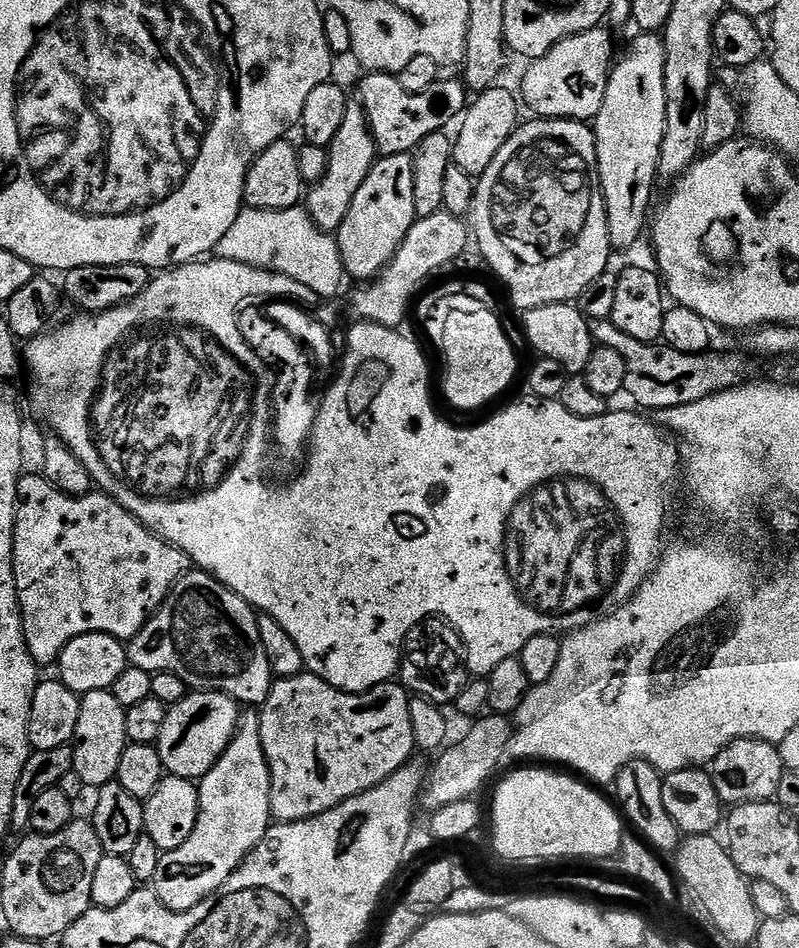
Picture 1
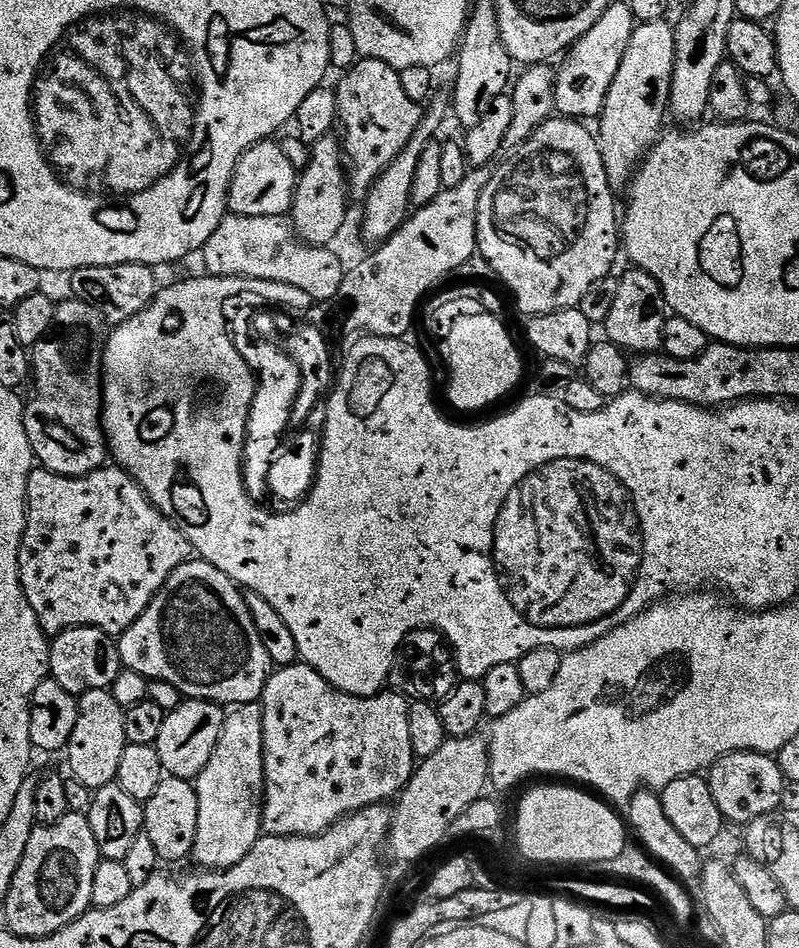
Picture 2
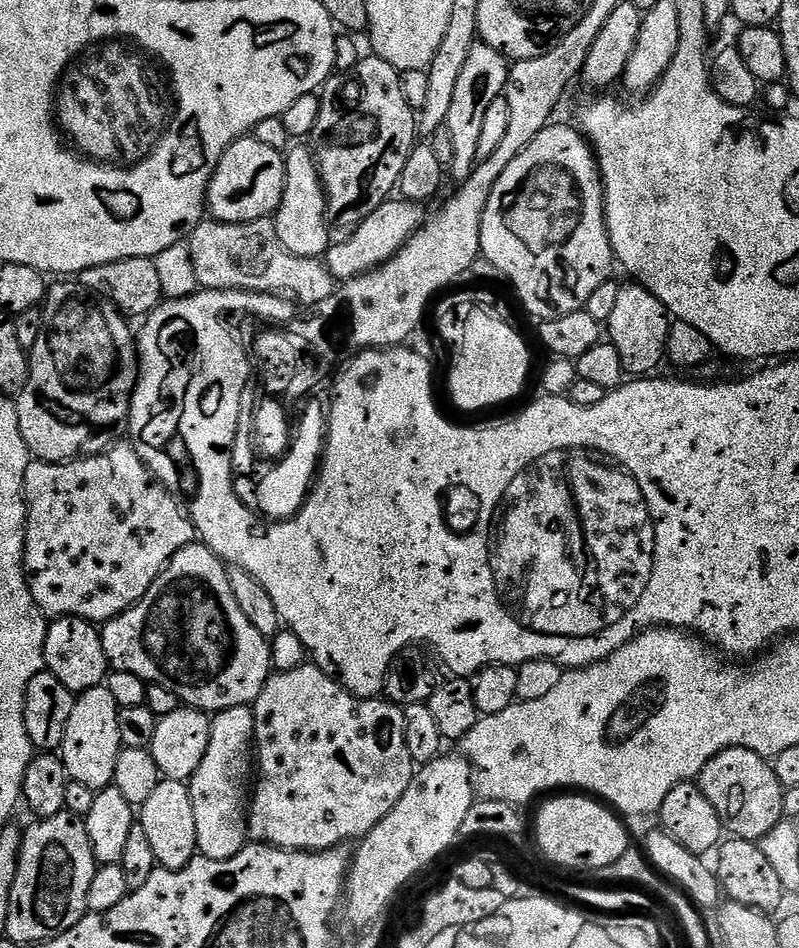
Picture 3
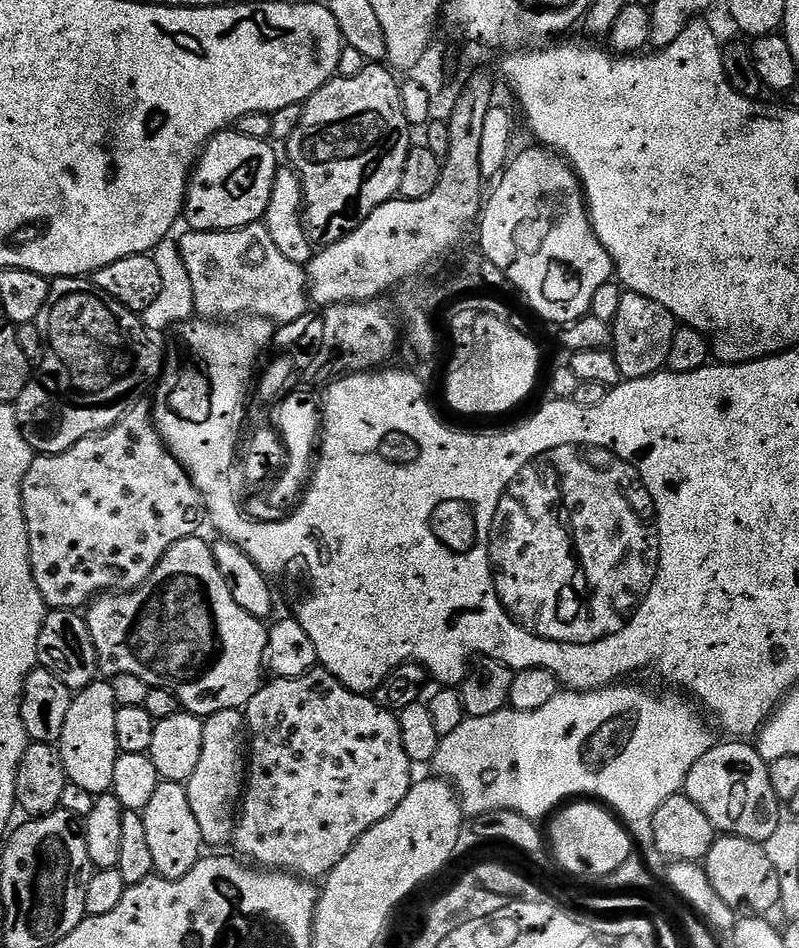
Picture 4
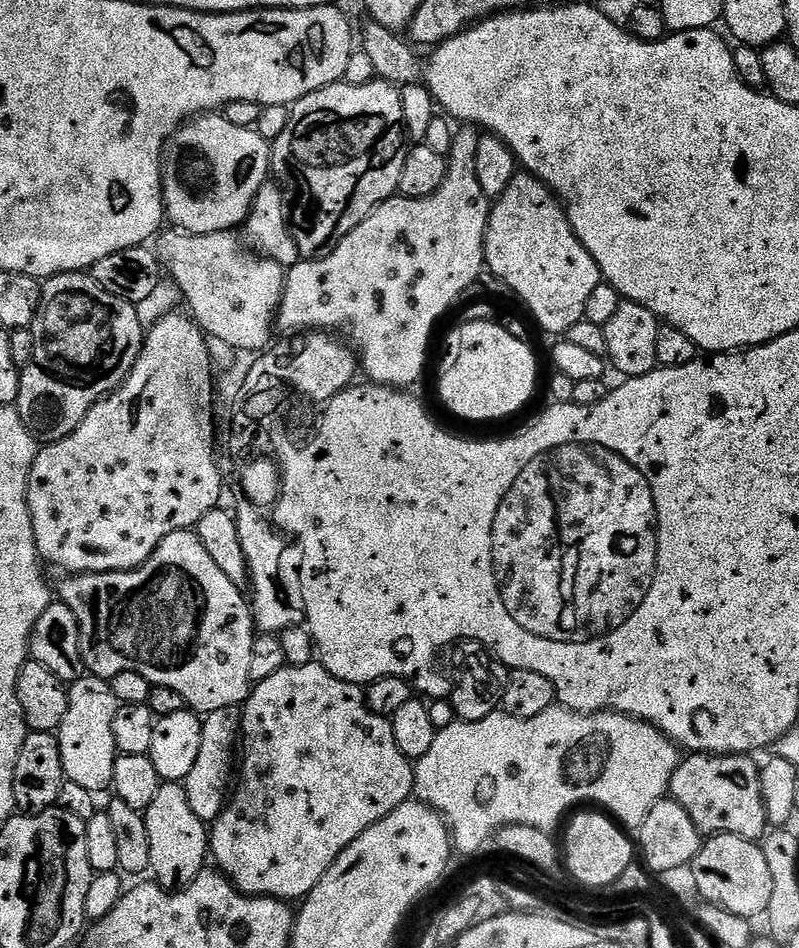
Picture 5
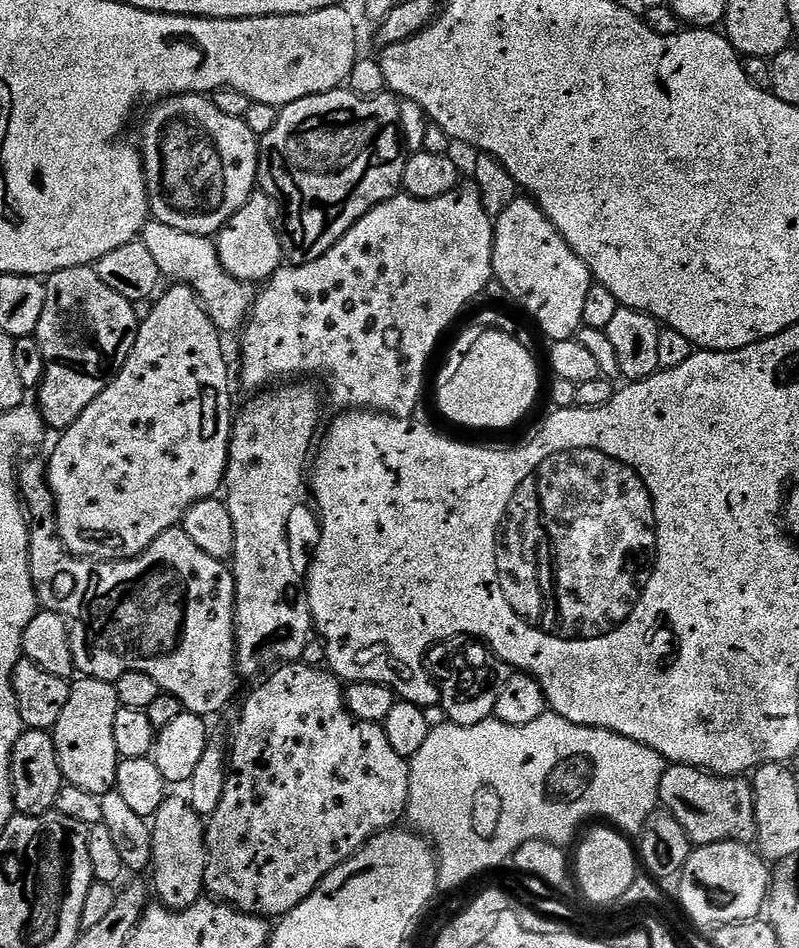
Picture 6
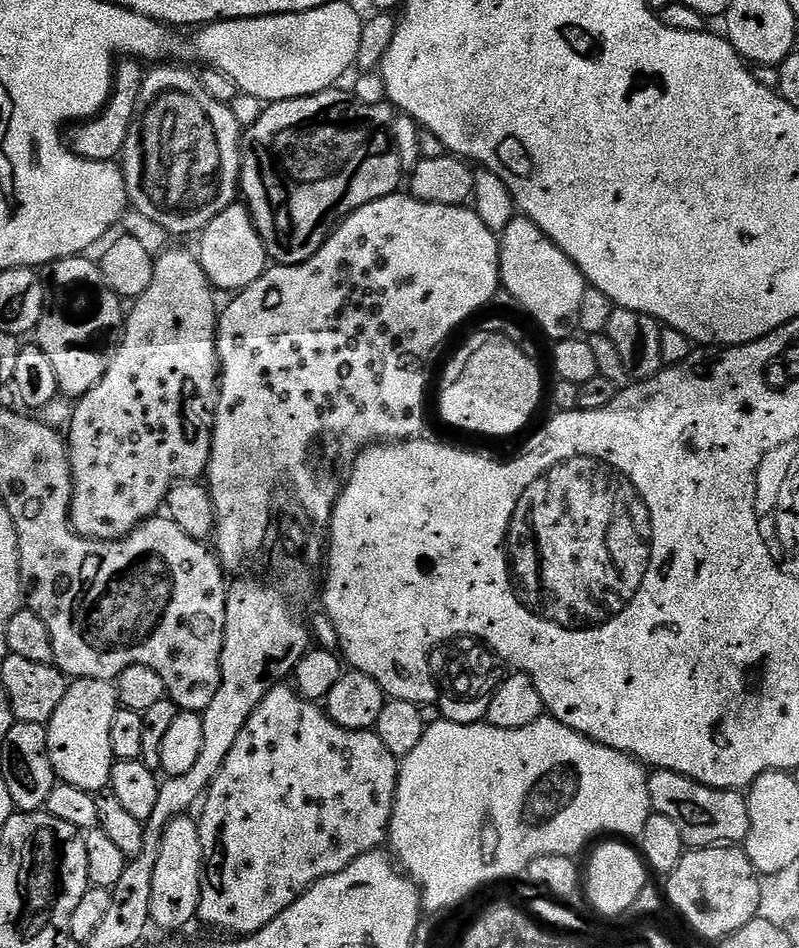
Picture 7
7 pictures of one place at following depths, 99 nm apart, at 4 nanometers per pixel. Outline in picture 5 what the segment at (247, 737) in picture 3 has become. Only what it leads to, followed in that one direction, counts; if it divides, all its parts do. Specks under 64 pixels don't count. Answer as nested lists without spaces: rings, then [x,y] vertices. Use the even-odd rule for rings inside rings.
[[[240,708],[214,710],[203,717],[202,750],[194,761],[194,770],[183,780],[186,798],[190,798],[190,810],[205,822],[215,822],[226,807],[228,779],[232,776],[232,751],[237,751],[242,736],[242,712]]]

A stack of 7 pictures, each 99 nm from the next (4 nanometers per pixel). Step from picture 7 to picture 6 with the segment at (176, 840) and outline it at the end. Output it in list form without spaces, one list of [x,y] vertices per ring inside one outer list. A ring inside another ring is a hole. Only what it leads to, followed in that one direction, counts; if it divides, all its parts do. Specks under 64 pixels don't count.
[[[165,795],[162,806],[158,806],[155,816],[150,820],[152,826],[152,867],[150,869],[151,887],[154,896],[164,907],[173,912],[194,906],[205,895],[206,878],[206,831],[205,821],[198,815],[183,795]]]

